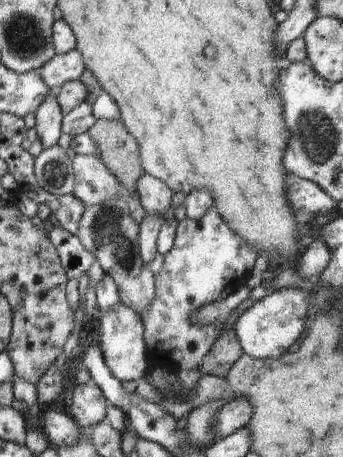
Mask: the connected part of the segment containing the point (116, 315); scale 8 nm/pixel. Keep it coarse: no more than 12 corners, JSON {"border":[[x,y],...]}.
{"border":[[131,308],[98,310],[103,360],[119,381],[149,368],[144,328]]}

